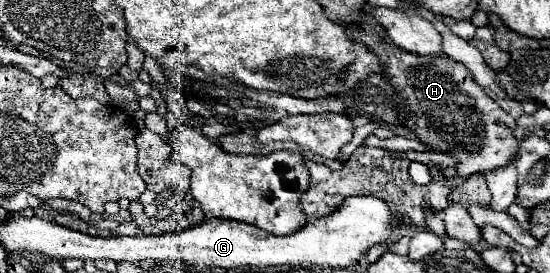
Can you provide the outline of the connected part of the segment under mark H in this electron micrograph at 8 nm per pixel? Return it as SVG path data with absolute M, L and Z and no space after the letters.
M355 32L353 38L367 44L369 50L381 58L391 84L405 102L407 126L429 148L455 156L459 176L471 176L477 172L485 174L509 164L519 146L519 142L513 138L515 118L503 112L499 104L485 94L485 90L471 78L471 72L463 64L451 60L447 54L411 54L393 44L387 46L387 42L379 40L379 36Z

